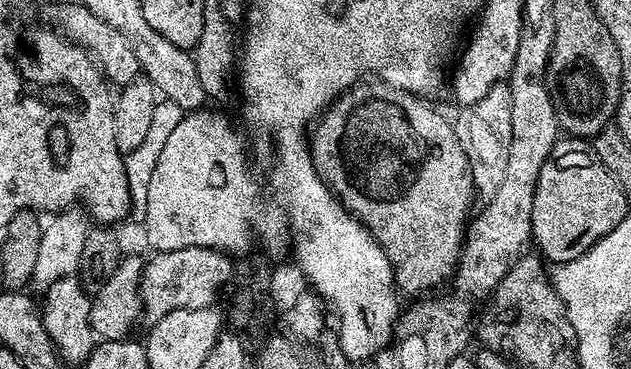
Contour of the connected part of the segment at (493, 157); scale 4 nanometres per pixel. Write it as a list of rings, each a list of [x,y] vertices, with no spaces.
[[[499,84],[495,85],[482,99],[478,99],[478,103],[461,108],[460,114],[454,117],[458,143],[462,143],[462,151],[466,151],[466,159],[470,163],[472,188],[477,198],[487,199],[498,195],[498,187],[502,187],[502,179],[506,179],[506,167],[510,163],[510,139],[514,135],[514,126],[510,124],[511,106],[511,88]]]

